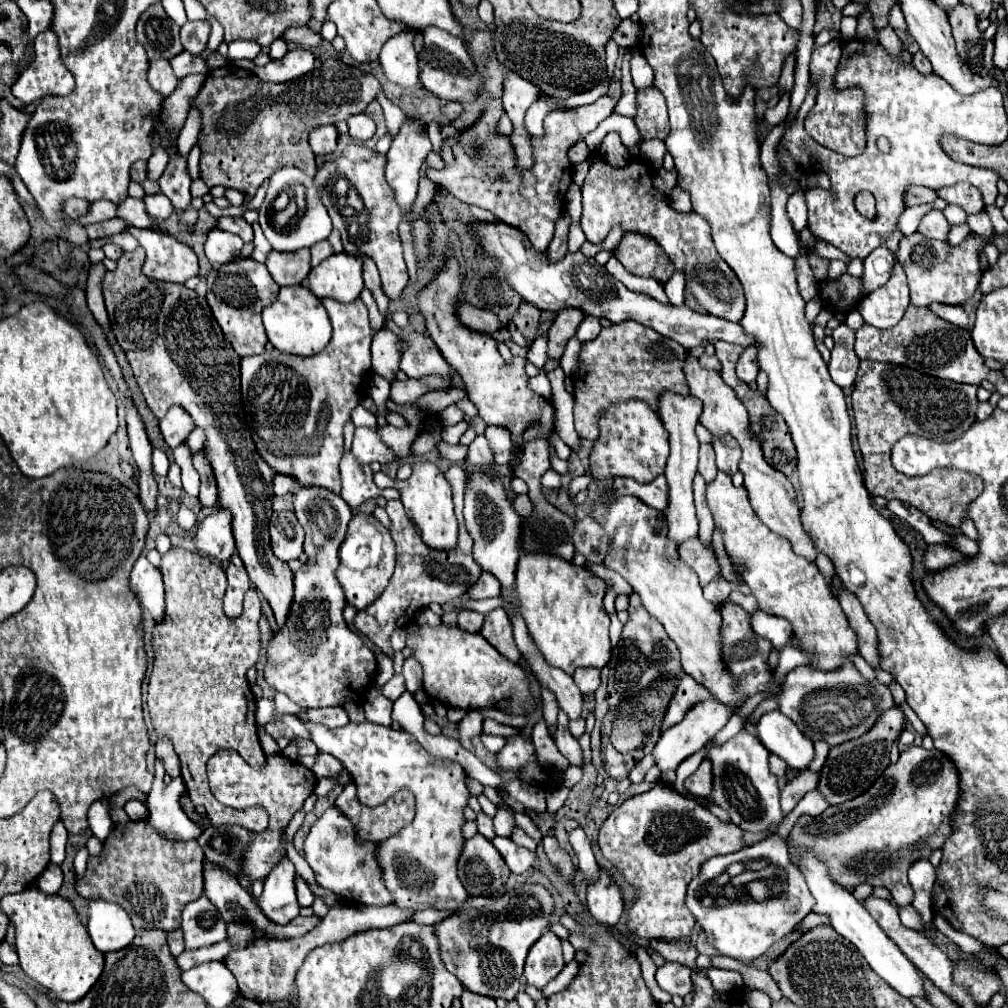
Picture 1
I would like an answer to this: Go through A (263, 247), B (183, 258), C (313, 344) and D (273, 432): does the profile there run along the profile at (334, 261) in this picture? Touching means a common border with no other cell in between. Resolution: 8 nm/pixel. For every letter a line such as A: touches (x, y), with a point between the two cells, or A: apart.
A: apart
B: apart
C: touches (312, 291)
D: touches (340, 301)

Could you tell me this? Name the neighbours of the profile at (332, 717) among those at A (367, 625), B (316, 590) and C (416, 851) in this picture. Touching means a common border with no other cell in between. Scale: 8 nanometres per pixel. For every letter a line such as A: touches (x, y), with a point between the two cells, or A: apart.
A: apart
B: touches (325, 706)
C: touches (326, 725)

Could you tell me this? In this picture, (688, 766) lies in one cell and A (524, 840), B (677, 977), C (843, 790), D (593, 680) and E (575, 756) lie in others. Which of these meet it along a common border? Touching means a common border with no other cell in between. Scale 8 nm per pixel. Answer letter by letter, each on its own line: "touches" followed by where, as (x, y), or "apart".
A: apart
B: apart
C: apart
D: apart
E: apart

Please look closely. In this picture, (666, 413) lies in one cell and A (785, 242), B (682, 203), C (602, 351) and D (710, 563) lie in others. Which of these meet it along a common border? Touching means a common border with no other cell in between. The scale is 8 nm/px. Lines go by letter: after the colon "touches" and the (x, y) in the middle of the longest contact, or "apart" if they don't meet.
A: apart
B: apart
C: touches (670, 392)
D: touches (687, 540)

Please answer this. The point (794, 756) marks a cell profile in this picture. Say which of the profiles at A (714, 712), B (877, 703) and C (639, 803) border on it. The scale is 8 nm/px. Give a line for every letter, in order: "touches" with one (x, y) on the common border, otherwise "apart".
A: apart
B: touches (797, 725)
C: apart

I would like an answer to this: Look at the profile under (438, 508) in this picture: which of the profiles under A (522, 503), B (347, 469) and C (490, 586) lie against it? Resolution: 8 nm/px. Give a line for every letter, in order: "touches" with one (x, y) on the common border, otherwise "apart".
A: apart
B: touches (399, 491)
C: apart

